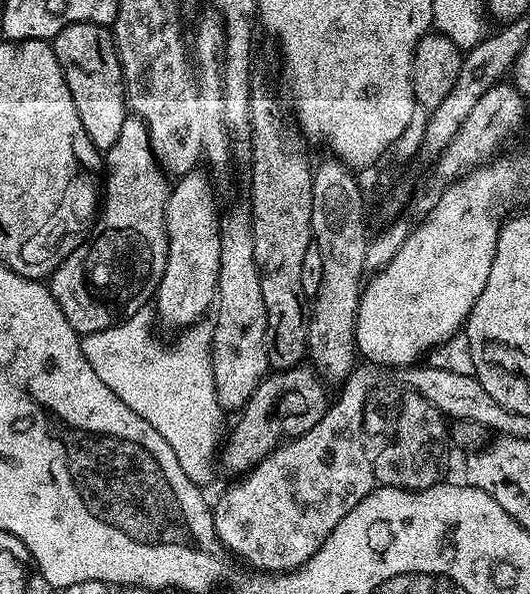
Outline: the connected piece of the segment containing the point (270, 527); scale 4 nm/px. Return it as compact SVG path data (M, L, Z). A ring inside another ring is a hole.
M361 368L355 369L345 382L341 385L342 395L338 399L334 398L329 403L326 414L314 427L309 428L308 432L298 435L295 438L283 441L281 445L275 447L266 458L260 460L249 471L234 480L230 487L222 494L222 499L217 503L213 503L214 511L214 531L216 536L222 541L223 546L235 559L243 558L247 567L261 570L263 572L289 572L291 570L299 570L305 566L318 549L320 549L328 540L328 536L336 528L336 524L340 524L340 520L344 520L344 516L348 516L348 512L352 512L352 508L356 508L356 504L360 504L360 500L364 500L364 496L368 496L370 491L374 489L376 483L374 481L374 464L372 455L366 444L366 433L364 432L364 404L368 400L371 390L375 389L376 382L374 378L366 370Z

